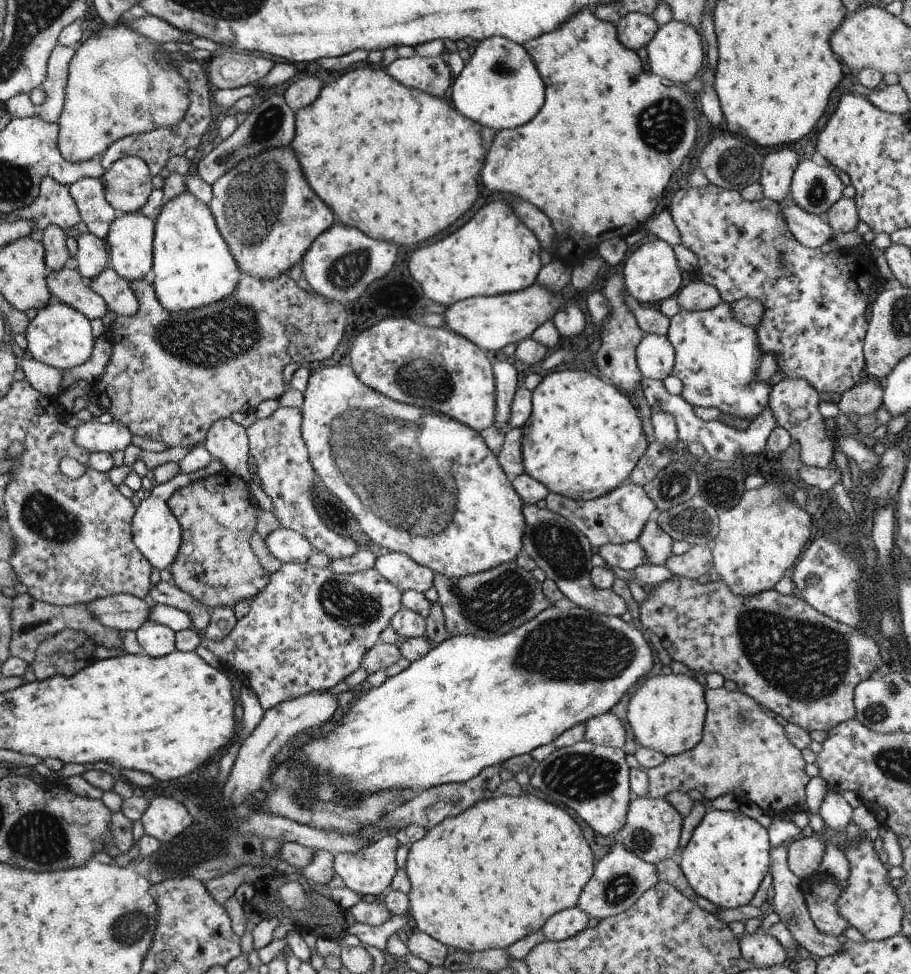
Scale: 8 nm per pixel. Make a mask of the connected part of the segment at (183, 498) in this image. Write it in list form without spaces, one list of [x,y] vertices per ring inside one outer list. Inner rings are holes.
[[[224,470],[222,473],[182,486],[175,490],[169,500],[169,506],[181,523],[182,530],[181,548],[169,569],[172,573],[172,583],[211,610],[216,606],[232,608],[241,600],[251,602],[272,578],[272,574],[260,565],[250,547],[250,537],[256,532],[260,507],[248,488],[248,481]]]

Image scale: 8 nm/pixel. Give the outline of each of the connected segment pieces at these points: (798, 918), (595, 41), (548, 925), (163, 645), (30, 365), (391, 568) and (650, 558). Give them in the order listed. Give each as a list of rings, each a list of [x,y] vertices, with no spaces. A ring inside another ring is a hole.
[[[788,844],[772,847],[769,852],[770,876],[774,885],[774,898],[772,904],[775,906],[775,912],[779,916],[779,922],[787,926],[804,954],[814,956],[815,958],[825,957],[826,955],[836,954],[843,944],[836,940],[836,937],[822,934],[814,925],[805,898],[801,888],[801,879],[799,879],[791,870],[788,864]]]
[[[584,8],[578,14],[572,14],[558,30],[550,32],[550,34],[542,34],[540,38],[534,38],[530,42],[526,42],[523,46],[534,60],[544,84],[546,84],[546,102],[542,106],[542,110],[528,122],[515,129],[506,129],[497,131],[493,139],[490,150],[486,154],[484,166],[482,166],[482,180],[486,184],[486,188],[492,192],[502,192],[502,194],[516,194],[522,200],[534,202],[534,206],[538,206],[554,224],[557,232],[557,244],[552,250],[553,256],[558,259],[564,258],[564,251],[572,252],[575,248],[581,254],[590,246],[598,246],[602,241],[609,240],[613,242],[616,237],[627,237],[629,234],[635,233],[642,228],[642,225],[648,221],[653,215],[658,201],[662,198],[666,186],[670,184],[672,174],[682,166],[684,158],[688,156],[688,152],[692,150],[694,141],[696,140],[696,130],[698,130],[699,118],[696,112],[696,104],[694,98],[688,94],[688,89],[681,84],[666,82],[659,76],[653,75],[642,68],[642,61],[635,50],[626,48],[618,38],[617,25],[614,23],[604,22],[594,18],[594,14]],[[568,208],[568,216],[570,222],[566,226],[560,224],[560,210]]]
[[[577,906],[553,914],[541,928],[546,941],[563,941],[588,926],[589,916]]]
[[[144,621],[136,631],[142,652],[151,657],[165,657],[176,650],[176,632],[156,621]]]
[[[29,355],[21,357],[18,366],[24,371],[25,379],[43,395],[58,397],[62,392],[61,382],[64,376],[57,368]]]
[[[390,551],[389,554],[378,557],[374,568],[402,593],[409,590],[425,593],[433,587],[435,572],[398,551]]]
[[[654,515],[647,520],[637,541],[647,556],[646,564],[664,565],[666,559],[669,560],[669,556],[672,555],[672,537],[659,527]]]

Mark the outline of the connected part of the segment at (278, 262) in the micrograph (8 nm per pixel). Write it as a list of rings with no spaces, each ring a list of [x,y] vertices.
[[[291,144],[288,147],[267,150],[242,161],[211,186],[213,197],[209,203],[210,210],[213,210],[217,226],[242,274],[252,275],[263,281],[277,279],[282,273],[289,272],[294,264],[300,262],[314,240],[336,222],[334,212],[328,210],[328,206],[324,206],[320,197],[310,190],[302,174],[302,168],[298,164],[298,158],[294,154],[296,152]]]

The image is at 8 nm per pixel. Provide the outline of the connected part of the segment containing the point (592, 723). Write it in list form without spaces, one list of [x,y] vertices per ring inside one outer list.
[[[612,712],[598,715],[585,722],[584,741],[595,745],[619,748],[626,744],[626,730]]]

